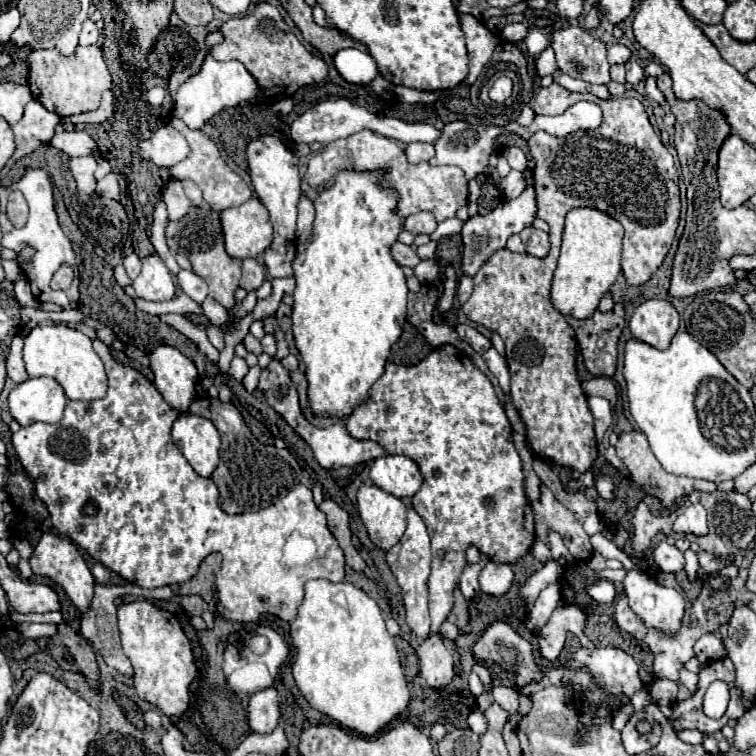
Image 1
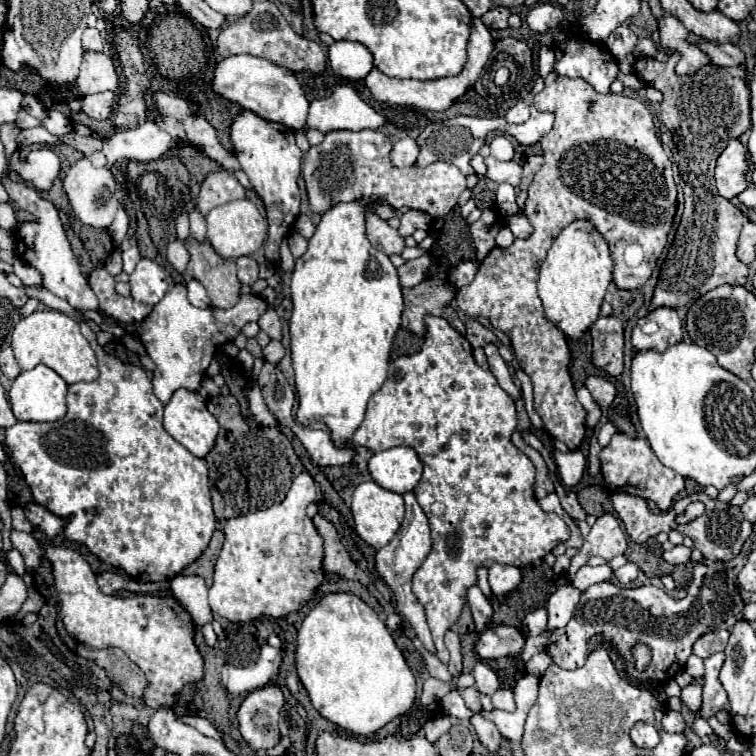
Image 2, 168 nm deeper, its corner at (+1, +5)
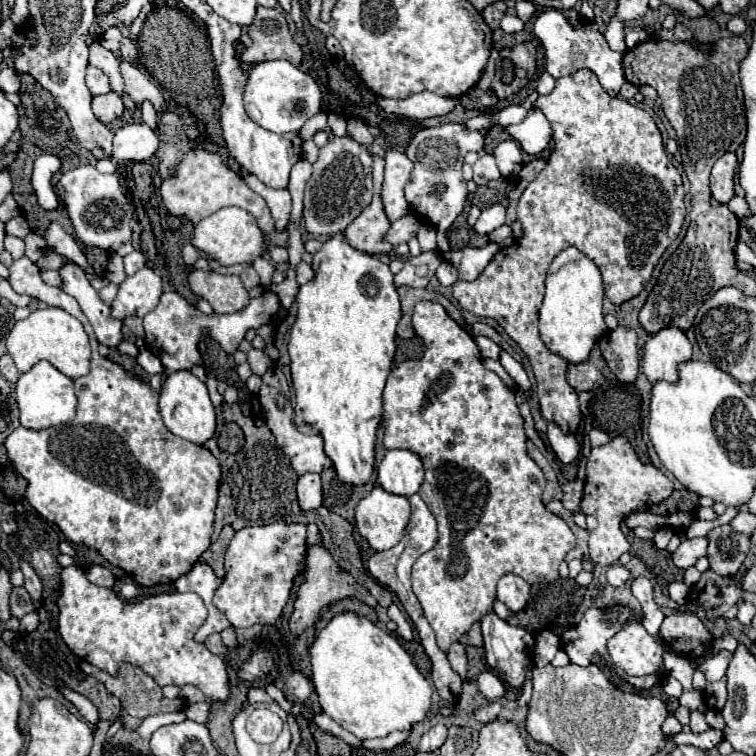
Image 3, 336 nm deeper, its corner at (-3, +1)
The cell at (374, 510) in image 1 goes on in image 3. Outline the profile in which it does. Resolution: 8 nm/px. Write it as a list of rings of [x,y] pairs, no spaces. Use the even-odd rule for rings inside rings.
[[[375,485],[355,509],[355,527],[375,551],[385,551],[401,541],[409,515],[407,497],[387,493],[381,485]]]

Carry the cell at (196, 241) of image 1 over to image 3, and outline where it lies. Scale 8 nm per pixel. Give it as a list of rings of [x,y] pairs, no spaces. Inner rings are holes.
[[[193,269],[189,287],[197,297],[209,301],[215,313],[235,313],[249,303],[249,293],[237,275],[213,275]]]

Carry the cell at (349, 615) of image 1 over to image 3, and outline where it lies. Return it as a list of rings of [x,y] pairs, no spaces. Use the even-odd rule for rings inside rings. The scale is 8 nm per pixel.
[[[355,613],[335,615],[309,649],[321,709],[359,739],[409,731],[431,711],[433,689],[398,639]]]

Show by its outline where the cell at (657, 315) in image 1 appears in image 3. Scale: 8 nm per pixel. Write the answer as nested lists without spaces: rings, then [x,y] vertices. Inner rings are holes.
[[[677,327],[661,329],[645,343],[641,367],[651,383],[679,381],[679,365],[691,359],[691,343]]]

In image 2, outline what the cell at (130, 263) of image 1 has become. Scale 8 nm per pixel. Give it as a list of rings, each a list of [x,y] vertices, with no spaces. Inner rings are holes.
[[[137,247],[125,249],[123,251],[123,271],[125,273],[133,273],[133,269],[135,269],[135,265],[137,265],[139,259],[141,259],[141,255],[139,255],[139,249]]]

